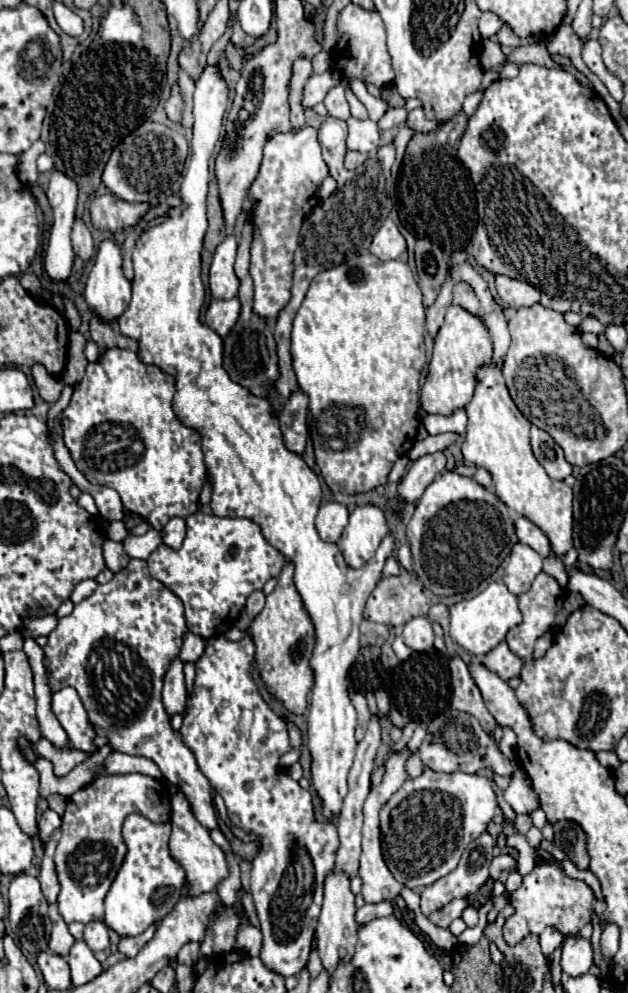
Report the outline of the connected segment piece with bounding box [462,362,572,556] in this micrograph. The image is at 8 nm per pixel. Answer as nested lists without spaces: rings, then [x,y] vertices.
[[[494,362],[482,364],[476,370],[476,390],[466,404],[468,432],[462,444],[462,454],[468,462],[484,466],[496,486],[498,498],[512,510],[532,520],[546,532],[554,556],[564,556],[572,548],[572,488],[564,480],[552,480],[530,448],[530,422],[512,402],[502,368]]]

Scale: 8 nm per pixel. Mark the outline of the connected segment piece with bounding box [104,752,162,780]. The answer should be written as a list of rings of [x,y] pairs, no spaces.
[[[114,752],[108,756],[106,766],[104,766],[104,774],[130,774],[130,772],[148,774],[156,780],[162,778],[158,766],[150,758],[130,756],[130,754],[122,754],[122,752]]]

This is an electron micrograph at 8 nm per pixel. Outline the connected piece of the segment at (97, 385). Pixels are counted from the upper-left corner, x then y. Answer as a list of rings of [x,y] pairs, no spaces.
[[[110,348],[98,362],[88,364],[82,382],[74,386],[70,404],[62,412],[62,440],[78,470],[88,482],[114,488],[120,494],[124,510],[140,516],[154,530],[162,530],[174,516],[184,518],[186,514],[196,512],[198,496],[206,480],[202,434],[176,418],[172,410],[174,394],[174,376],[162,372],[154,364],[142,362],[132,350]]]

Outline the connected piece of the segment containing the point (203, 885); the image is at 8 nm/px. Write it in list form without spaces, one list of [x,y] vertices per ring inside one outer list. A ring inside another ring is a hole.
[[[170,786],[170,788],[174,792],[172,794],[172,816],[170,816],[170,822],[174,826],[172,838],[170,838],[172,856],[184,866],[184,870],[186,870],[186,886],[192,886],[192,894],[202,894],[202,892],[216,890],[216,886],[224,878],[228,878],[228,874],[230,874],[226,852],[216,842],[212,842],[208,830],[194,818],[192,810],[190,810],[190,804],[184,798],[184,794],[176,786]]]

